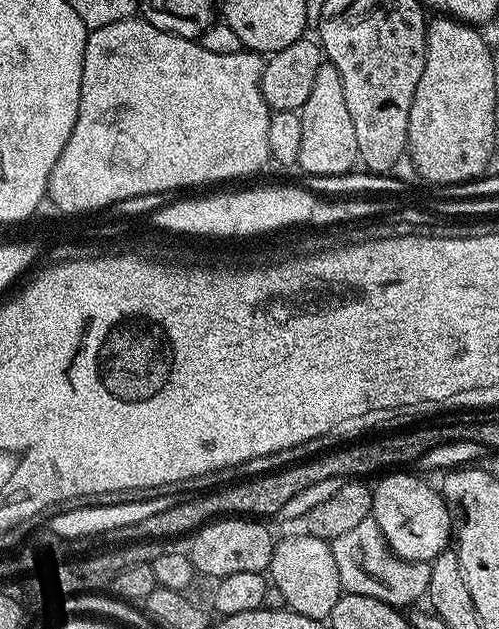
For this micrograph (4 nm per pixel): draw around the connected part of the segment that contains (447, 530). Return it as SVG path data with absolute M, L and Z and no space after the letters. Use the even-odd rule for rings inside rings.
M385 473L376 480L372 518L382 530L390 550L398 558L411 563L429 563L450 546L455 519L453 523L450 504L434 484L432 487L424 483L417 475L401 474L405 473Z

